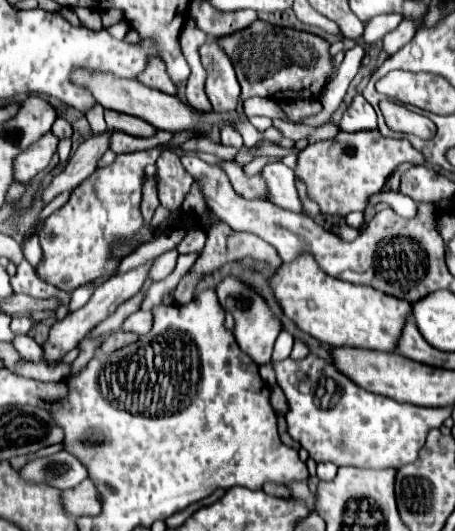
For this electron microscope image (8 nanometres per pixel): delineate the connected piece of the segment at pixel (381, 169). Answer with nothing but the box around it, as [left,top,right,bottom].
[296,129,424,217]

